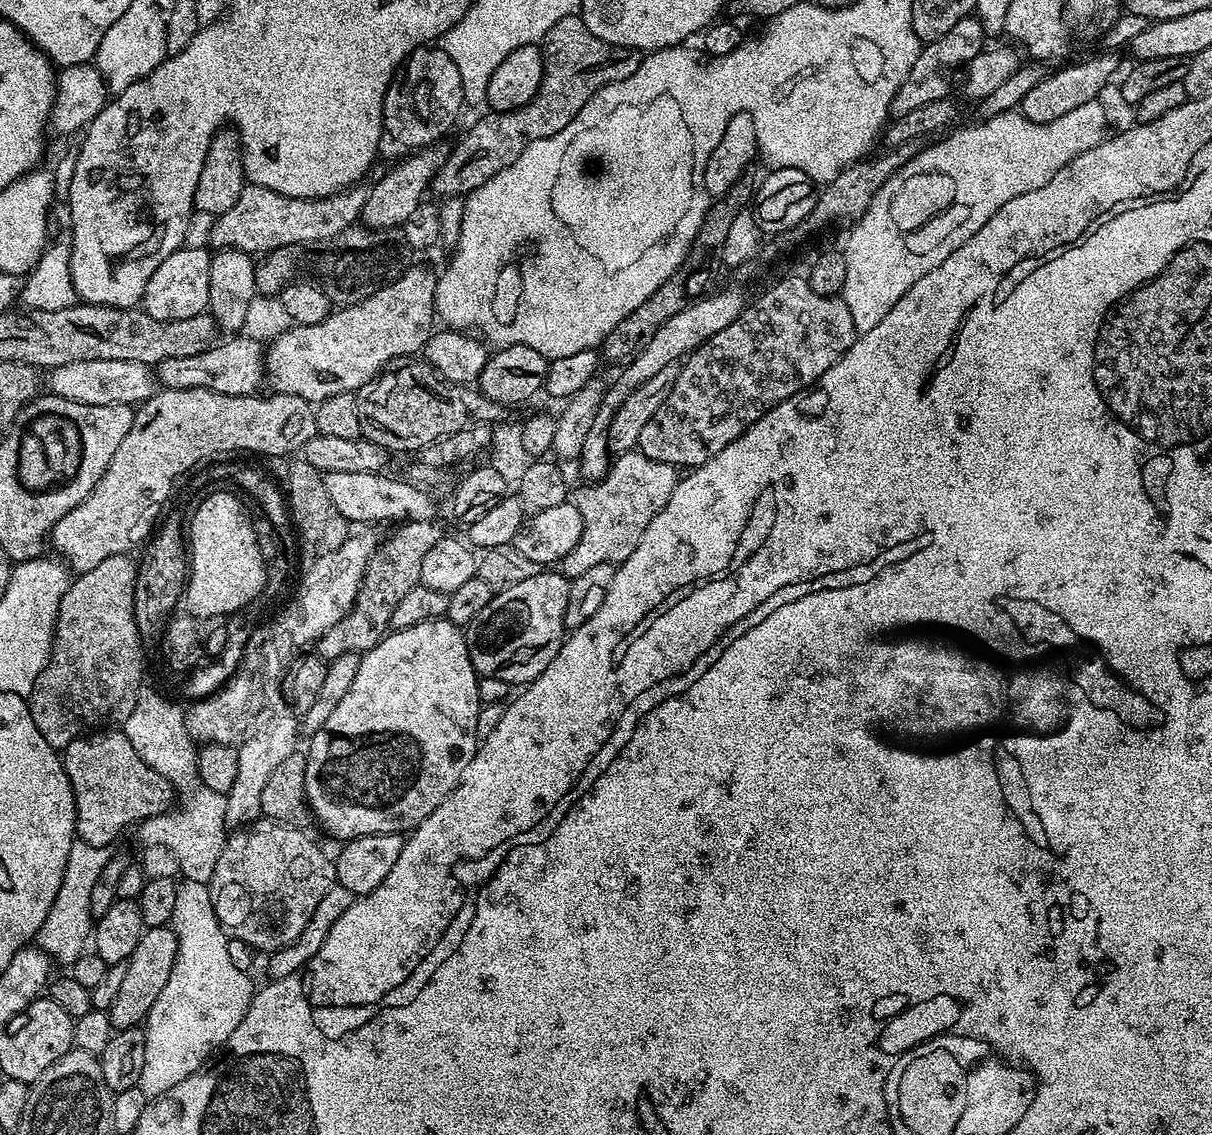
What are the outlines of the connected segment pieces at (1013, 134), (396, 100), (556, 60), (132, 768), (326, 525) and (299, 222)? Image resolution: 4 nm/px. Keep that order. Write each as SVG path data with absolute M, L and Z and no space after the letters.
M1099 99L1045 124L1030 122L1019 110L975 123L949 131L940 138L945 140L937 139L929 148L921 147L881 186L859 220L847 229L848 241L842 244L846 262L842 298L857 333L874 330L922 274L930 274L934 266L946 262L1010 198L1046 186L1066 162L1094 150L1110 132Z
M425 46L423 48L415 48L408 56L408 59L404 61L399 72L396 73L395 78L392 80L392 85L386 90L384 95L384 130L389 137L393 136L400 144L405 144L408 150L419 150L427 148L428 145L434 144L445 139L444 135L451 130L456 124L456 119L460 116L460 108L465 107L464 103L464 91L462 90L462 77L458 75L458 66L454 66L454 61L450 59L450 54L444 52L443 47L440 46Z
M579 15L562 18L562 22L554 22L542 41L544 54L544 73L542 86L538 86L538 94L526 106L509 112L489 111L468 133L449 151L448 161L442 170L438 170L432 180L431 191L437 197L467 195L482 186L498 170L506 170L530 146L530 142L538 142L542 138L550 138L558 134L566 125L606 86L614 82L622 82L638 70L641 53L626 46L614 46L610 42L602 42L602 38L590 34L586 30L586 22Z
M96 730L91 734L79 736L71 740L62 750L64 769L70 778L70 786L74 790L76 803L76 834L90 846L108 848L127 830L128 827L139 825L142 820L152 816L160 816L169 811L174 804L174 789L172 783L158 770L146 766L142 758L138 758L138 750L130 746L130 738L126 738L123 730Z
M302 458L289 459L287 464L288 469L284 472L284 480L282 479L282 491L288 502L288 514L292 517L298 548L301 548L308 558L336 550L348 539L350 525L346 518L342 518L342 514L338 514L334 502L330 502L323 475Z
M245 183L242 194L226 214L215 217L212 233L207 243L213 249L236 248L239 252L249 254L267 254L275 248L322 242L334 238L342 230L353 227L361 219L363 204L367 200L369 189L353 186L326 198L290 198L278 194L266 186Z

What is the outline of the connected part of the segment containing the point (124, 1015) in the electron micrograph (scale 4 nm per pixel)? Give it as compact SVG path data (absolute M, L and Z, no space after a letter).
M171 927L145 928L138 946L134 946L134 954L126 961L126 974L118 989L118 995L107 1010L113 1029L143 1025L150 1014L150 1006L154 1006L158 994L162 994L162 986L166 986L170 978L170 970L177 954L178 938Z

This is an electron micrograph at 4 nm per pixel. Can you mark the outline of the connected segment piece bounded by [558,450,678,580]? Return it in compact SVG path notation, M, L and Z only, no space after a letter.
M639 450L621 452L612 461L611 468L606 475L595 482L588 482L583 485L577 496L574 496L574 503L578 514L582 514L582 538L578 538L578 546L566 554L558 565L558 571L568 580L579 578L586 570L591 570L600 563L614 564L619 566L630 554L634 554L634 546L642 542L642 534L646 534L646 526L670 502L670 494L674 494L674 486L678 479L678 469L675 464L666 462L654 462L654 458L646 458Z

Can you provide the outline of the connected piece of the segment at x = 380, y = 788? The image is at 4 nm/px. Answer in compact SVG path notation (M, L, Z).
M447 618L427 620L418 626L389 631L384 639L377 642L376 647L363 653L360 657L358 674L354 674L354 683L350 685L350 690L346 690L346 698L342 698L342 702L338 702L338 706L334 709L334 714L326 718L326 726L322 726L322 730L311 733L309 740L312 741L309 742L308 748L306 747L308 761L304 783L305 799L311 813L318 816L325 830L334 839L340 840L339 842L347 842L366 834L387 832L408 834L438 806L442 806L444 799L460 785L462 774L466 774L466 766L470 766L470 758L474 758L476 753L478 714L482 707L478 694L479 685L480 677L476 675L474 666L470 662L464 632L458 626L451 624Z

